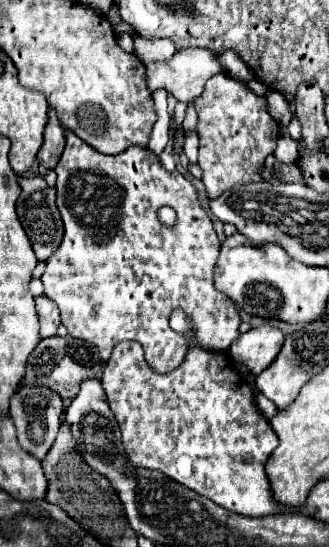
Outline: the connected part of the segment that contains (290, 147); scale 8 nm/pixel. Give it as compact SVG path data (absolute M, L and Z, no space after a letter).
M282 131L278 138L278 149L274 151L274 157L286 165L295 163L298 159L297 143L286 131Z

